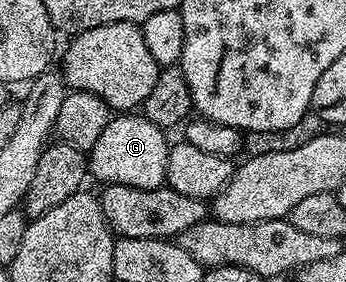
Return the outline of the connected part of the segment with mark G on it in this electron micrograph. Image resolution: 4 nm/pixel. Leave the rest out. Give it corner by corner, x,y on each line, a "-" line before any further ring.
141,115
111,116
100,139
88,150
88,173
106,185
127,185
141,189
160,189
166,185
171,142
156,123

